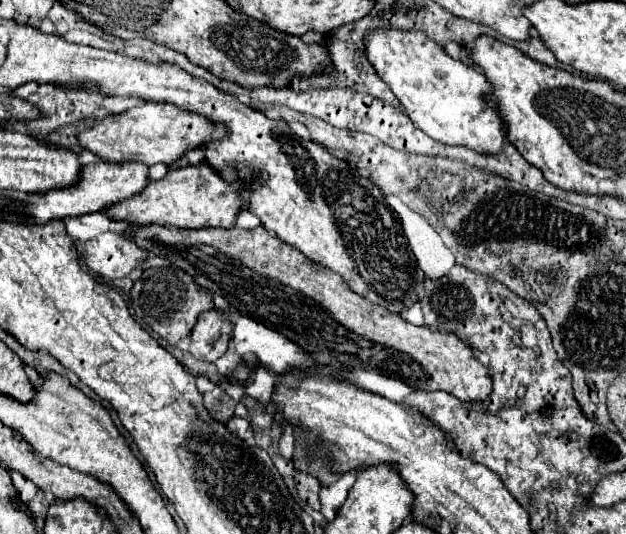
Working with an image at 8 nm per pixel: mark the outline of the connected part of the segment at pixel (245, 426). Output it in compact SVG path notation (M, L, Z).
M234 416L226 426L230 428L230 432L234 432L234 434L236 434L238 438L242 438L242 440L250 440L250 438L254 436L250 422L248 422L248 420L244 420L244 418Z

